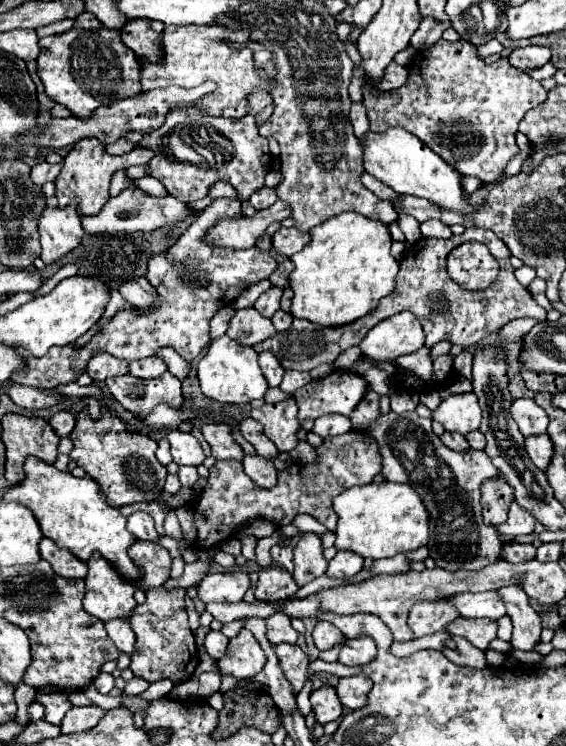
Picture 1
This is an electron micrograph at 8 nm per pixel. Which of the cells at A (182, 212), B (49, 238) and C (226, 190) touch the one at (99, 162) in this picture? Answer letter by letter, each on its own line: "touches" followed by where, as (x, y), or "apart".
A: touches (99, 211)
B: touches (70, 202)
C: apart

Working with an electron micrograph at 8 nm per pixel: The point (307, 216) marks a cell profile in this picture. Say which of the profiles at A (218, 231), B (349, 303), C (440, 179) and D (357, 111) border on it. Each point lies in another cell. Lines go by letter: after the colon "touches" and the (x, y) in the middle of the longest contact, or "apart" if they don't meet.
A: touches (288, 205)
B: touches (351, 211)
C: touches (362, 156)
D: touches (352, 126)

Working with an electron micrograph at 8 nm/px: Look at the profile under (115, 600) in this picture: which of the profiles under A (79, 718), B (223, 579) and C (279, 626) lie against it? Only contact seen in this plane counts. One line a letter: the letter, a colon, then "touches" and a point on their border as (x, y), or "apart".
A: apart
B: apart
C: apart

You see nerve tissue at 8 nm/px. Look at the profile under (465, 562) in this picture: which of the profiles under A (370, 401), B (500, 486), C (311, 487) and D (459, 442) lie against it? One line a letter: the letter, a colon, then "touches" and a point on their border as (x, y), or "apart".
A: touches (370, 422)
B: touches (485, 481)
C: touches (376, 445)
D: touches (452, 448)

